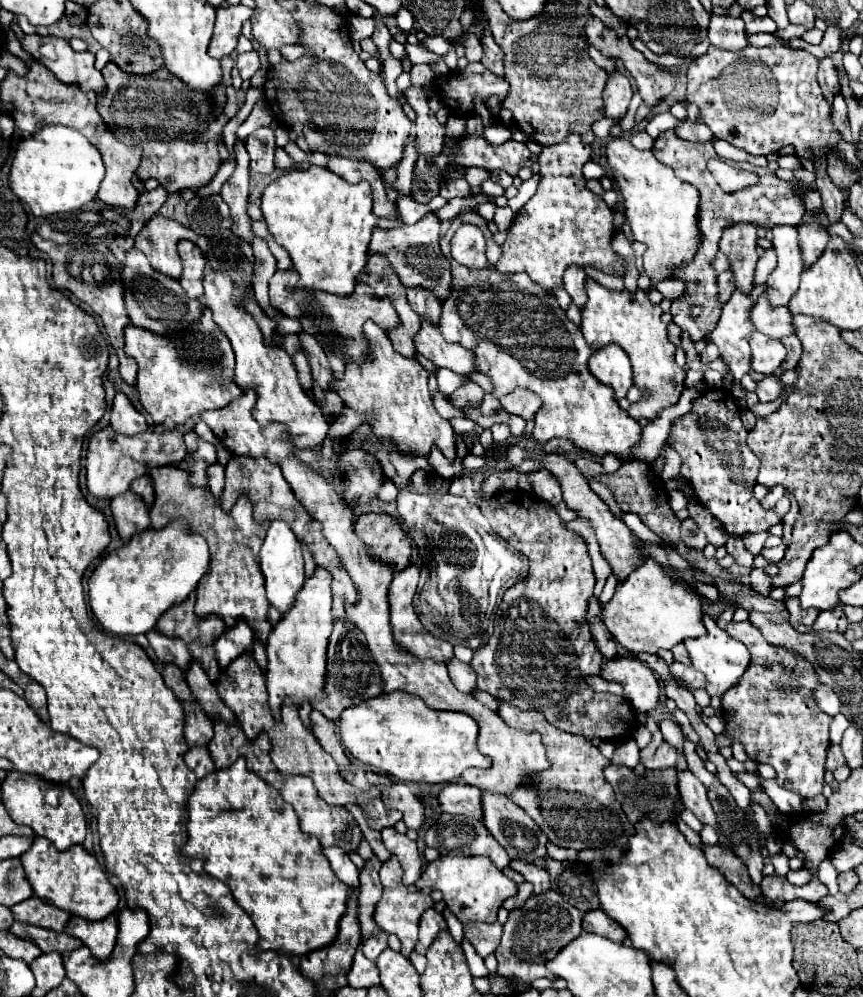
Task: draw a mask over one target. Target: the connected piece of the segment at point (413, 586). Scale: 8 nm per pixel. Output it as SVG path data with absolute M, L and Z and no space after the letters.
M407 567L407 571L395 573L391 585L389 585L389 605L391 605L391 627L393 627L393 637L397 647L409 651L411 655L417 655L417 659L433 659L437 663L449 663L453 659L453 645L447 641L441 641L439 637L433 637L421 621L417 619L413 611L413 595L417 591L417 581L419 581L419 567Z

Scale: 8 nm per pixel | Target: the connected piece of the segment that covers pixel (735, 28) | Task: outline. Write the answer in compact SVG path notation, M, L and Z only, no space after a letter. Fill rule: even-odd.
M713 15L709 25L709 41L715 47L729 49L729 51L741 51L747 43L745 23L737 17L725 17L725 15Z

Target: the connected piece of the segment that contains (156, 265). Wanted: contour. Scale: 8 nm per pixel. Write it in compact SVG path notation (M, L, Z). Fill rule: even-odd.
M155 215L147 221L143 231L135 239L135 247L147 255L151 267L171 279L181 279L181 259L177 243L181 239L194 242L203 252L210 249L208 239L179 225L177 221Z

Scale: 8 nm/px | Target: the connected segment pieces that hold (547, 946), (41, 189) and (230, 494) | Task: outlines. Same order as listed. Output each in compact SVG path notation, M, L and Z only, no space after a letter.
M547 891L545 895L537 895L527 899L525 907L521 911L509 913L507 923L503 925L503 939L495 951L499 969L497 973L507 979L517 981L535 981L539 977L555 979L553 973L547 971L545 961L551 961L567 943L577 939L581 935L581 921L583 913L569 905L559 893Z
M61 125L41 127L33 137L17 143L13 151L9 187L29 205L35 217L49 217L83 207L95 199L105 177L105 167L99 151L79 131Z
M233 457L229 461L229 465L225 467L225 489L221 495L221 507L225 511L231 511L231 507L239 499L239 495L247 495L251 499L251 503L255 507L253 519L257 523L281 519L291 527L291 531L297 535L297 539L301 539L309 547L315 565L327 569L333 575L333 581L331 581L333 597L343 597L349 603L357 601L357 589L355 589L353 581L349 579L345 567L341 567L337 551L333 551L333 547L329 547L327 539L321 535L321 523L313 521L313 517L305 511L305 507L301 507L301 503L297 503L293 489L289 487L289 483L285 481L281 469L277 465L271 465L267 459L251 459L251 457L245 457L245 465L243 465L243 457Z

